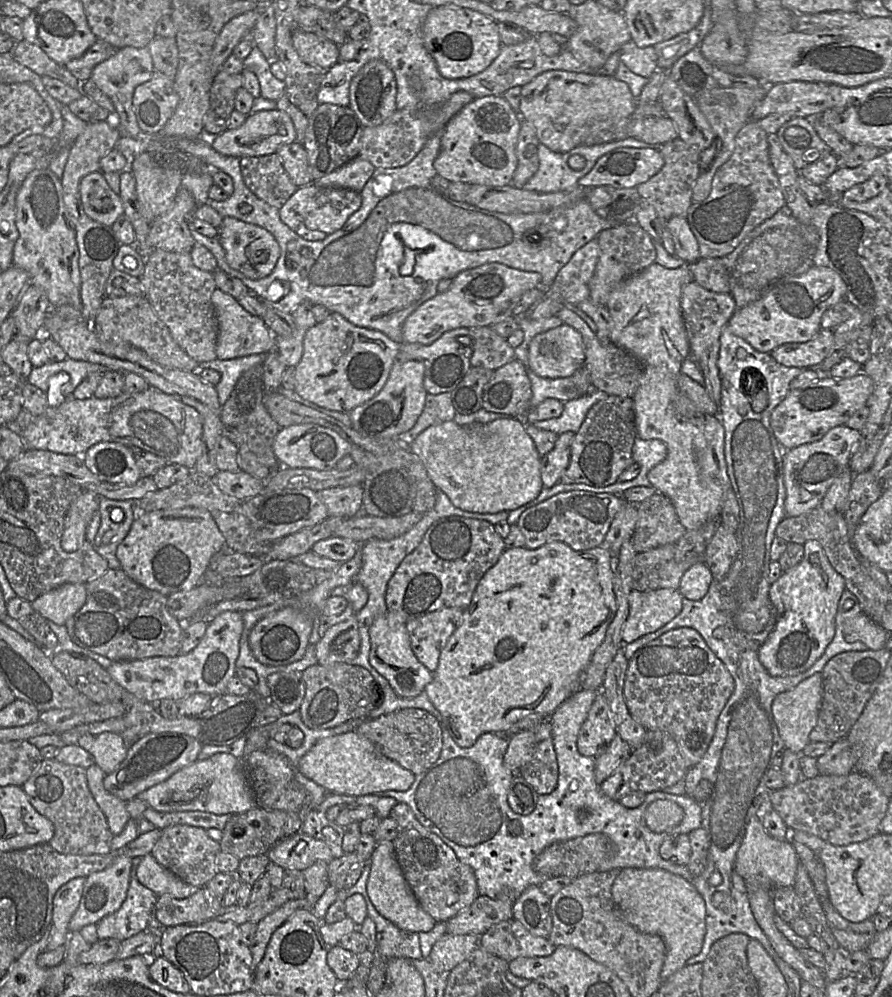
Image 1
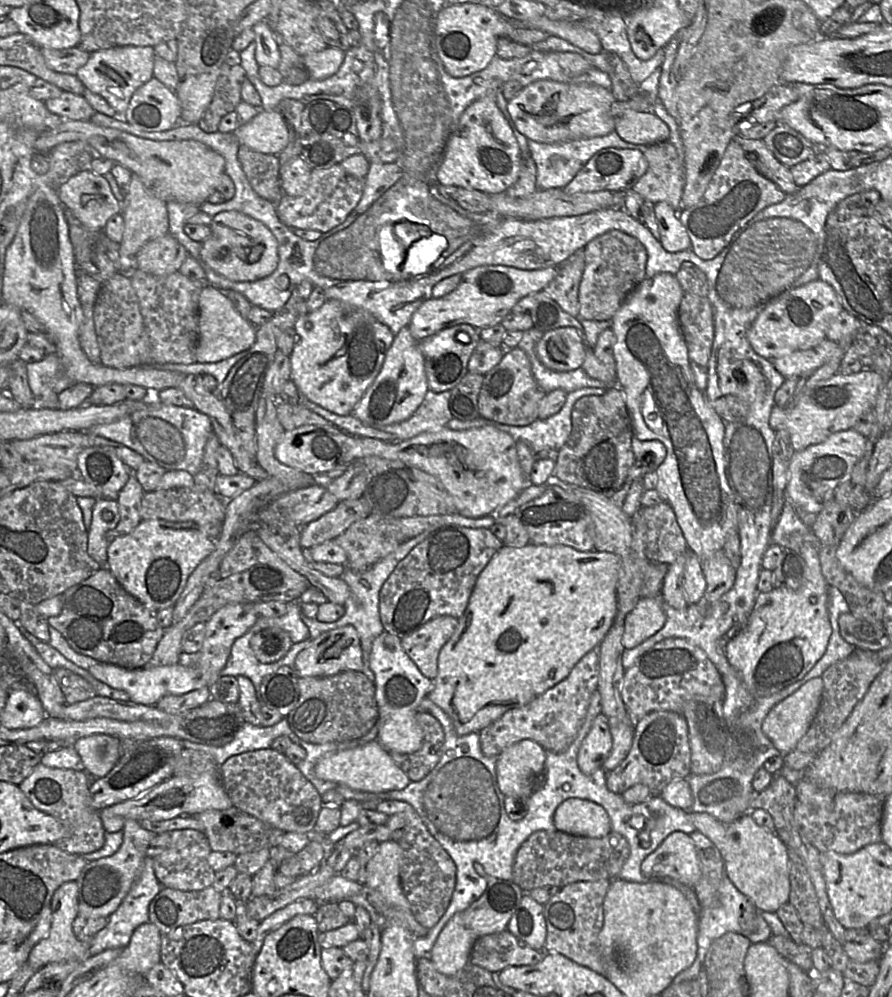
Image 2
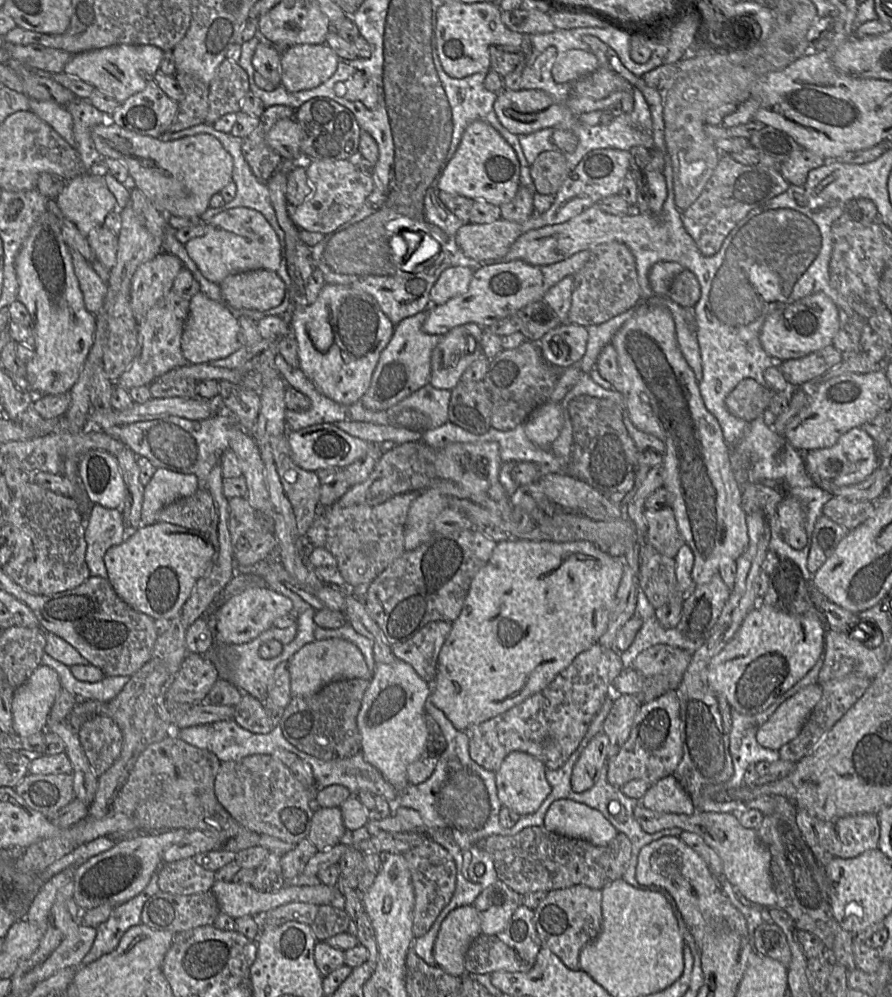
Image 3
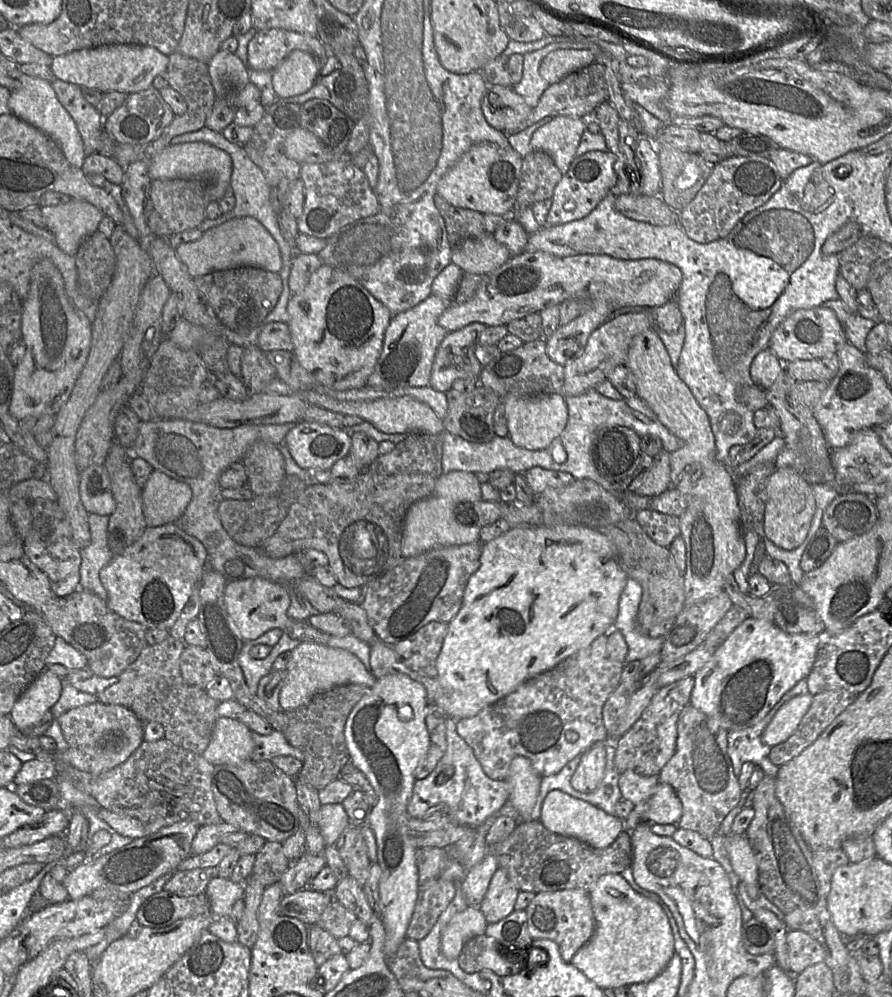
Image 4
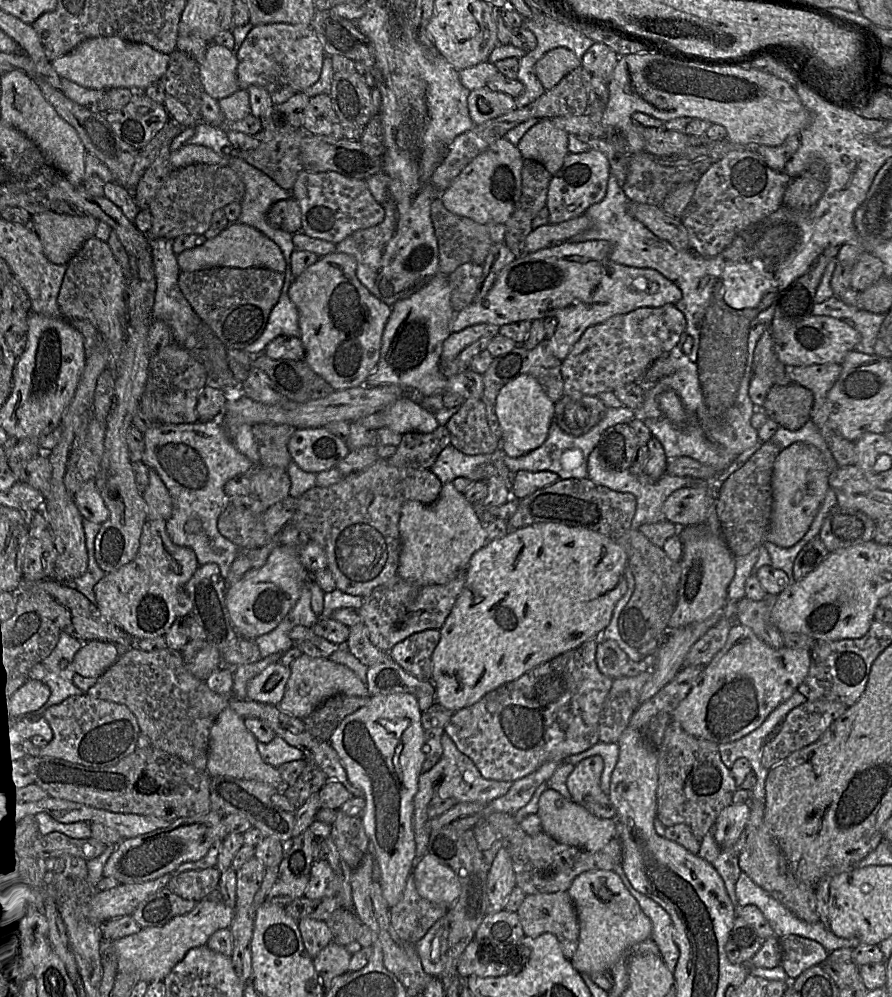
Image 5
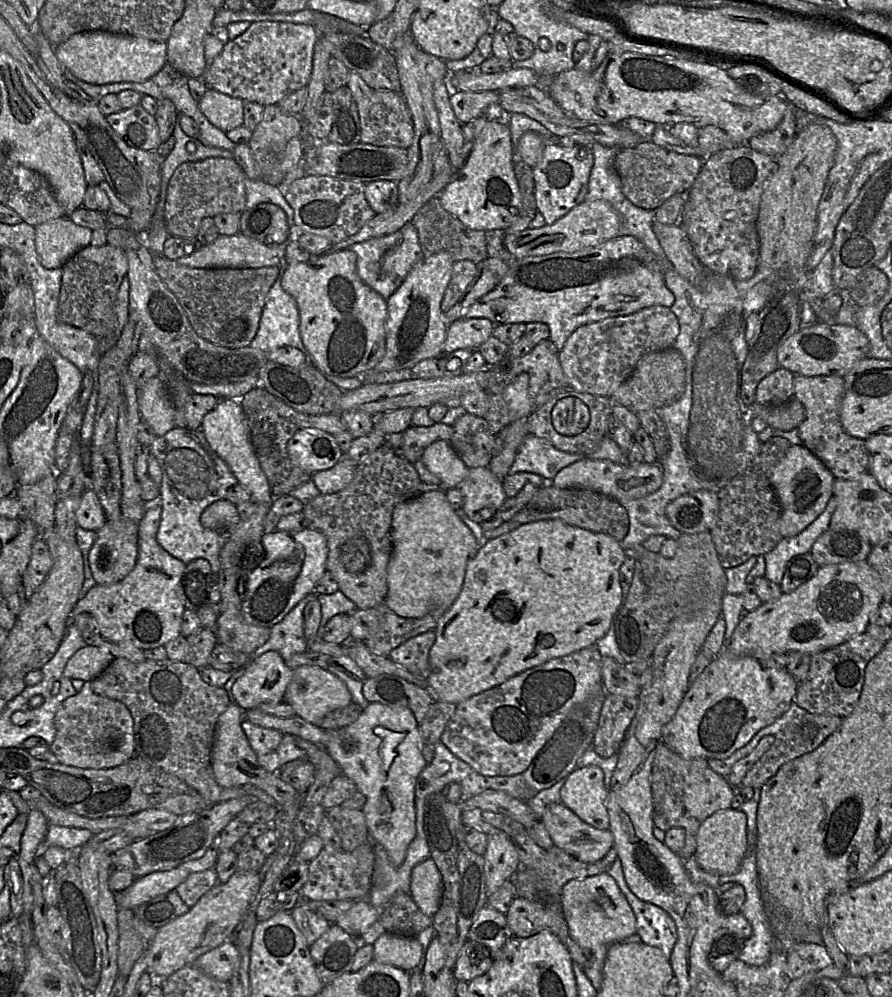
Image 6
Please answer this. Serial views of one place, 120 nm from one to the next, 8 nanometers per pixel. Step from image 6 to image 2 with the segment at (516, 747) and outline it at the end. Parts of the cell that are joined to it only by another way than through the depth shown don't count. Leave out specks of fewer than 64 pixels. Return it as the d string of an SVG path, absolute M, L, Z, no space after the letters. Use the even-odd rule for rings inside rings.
M591 650L562 681L530 703L508 710L499 719L481 729L478 733L483 754L498 757L505 748L523 739L537 742L545 751L564 751L575 739L585 719L591 696L598 688L598 674L599 654L597 650Z

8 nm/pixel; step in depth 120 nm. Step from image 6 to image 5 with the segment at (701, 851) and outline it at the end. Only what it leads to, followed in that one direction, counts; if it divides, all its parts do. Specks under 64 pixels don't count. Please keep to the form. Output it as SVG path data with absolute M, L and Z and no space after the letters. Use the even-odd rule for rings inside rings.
M749 803L730 804L720 812L713 825L713 834L721 849L737 842L746 827L749 814Z

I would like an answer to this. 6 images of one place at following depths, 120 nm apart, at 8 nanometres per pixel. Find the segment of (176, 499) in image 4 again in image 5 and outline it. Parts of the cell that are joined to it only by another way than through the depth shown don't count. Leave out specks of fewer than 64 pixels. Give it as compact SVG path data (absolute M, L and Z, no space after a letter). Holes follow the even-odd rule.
M150 469L149 484L143 496L147 504L148 519L168 520L171 517L173 511L171 496L154 469Z

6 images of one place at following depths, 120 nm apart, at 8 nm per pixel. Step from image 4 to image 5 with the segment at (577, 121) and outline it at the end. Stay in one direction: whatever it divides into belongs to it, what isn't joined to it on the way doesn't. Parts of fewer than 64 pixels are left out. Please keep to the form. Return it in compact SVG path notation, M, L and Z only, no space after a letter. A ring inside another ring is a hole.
M551 119L533 125L516 145L524 160L541 163L552 175L562 167L568 153L569 134L556 127Z

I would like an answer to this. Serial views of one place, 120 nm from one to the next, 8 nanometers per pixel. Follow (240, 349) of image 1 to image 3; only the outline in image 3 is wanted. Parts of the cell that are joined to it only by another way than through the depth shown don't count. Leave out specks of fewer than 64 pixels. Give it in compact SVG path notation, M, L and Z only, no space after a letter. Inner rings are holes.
M198 291L190 300L189 314L181 337L182 354L191 365L210 364L226 358L245 346L245 340L238 318L224 302L210 299Z

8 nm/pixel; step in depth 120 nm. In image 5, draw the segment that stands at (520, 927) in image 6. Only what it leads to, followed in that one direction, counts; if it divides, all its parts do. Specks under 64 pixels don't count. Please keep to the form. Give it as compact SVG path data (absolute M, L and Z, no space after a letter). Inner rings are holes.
M567 891L526 895L517 914L526 936L537 937L544 933L555 935L563 955L571 961L578 946L579 923L576 908Z

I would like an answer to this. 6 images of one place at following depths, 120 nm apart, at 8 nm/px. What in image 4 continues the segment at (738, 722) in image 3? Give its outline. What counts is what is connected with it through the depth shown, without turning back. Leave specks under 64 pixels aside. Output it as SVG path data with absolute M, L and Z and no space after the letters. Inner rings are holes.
M806 679L800 680L792 689L786 692L770 712L758 723L742 730L729 731L727 737L727 752L731 759L733 771L739 776L744 762L752 762L762 768L765 776L776 777L779 766L769 759L771 747L762 742L761 735L776 712L793 697L807 694Z

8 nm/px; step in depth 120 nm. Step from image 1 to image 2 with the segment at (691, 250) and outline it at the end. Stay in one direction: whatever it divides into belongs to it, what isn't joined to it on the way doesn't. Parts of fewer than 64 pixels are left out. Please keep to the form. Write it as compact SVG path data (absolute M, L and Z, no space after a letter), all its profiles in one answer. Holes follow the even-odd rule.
M661 201L654 204L654 212L658 221L659 241L663 248L670 253L691 249L691 240L677 211L667 202Z

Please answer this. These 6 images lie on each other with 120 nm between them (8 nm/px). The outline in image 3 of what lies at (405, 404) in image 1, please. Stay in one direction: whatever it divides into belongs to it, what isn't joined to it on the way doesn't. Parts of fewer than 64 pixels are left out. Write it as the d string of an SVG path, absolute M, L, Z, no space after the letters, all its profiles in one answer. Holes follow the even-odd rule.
M428 309L404 318L394 327L387 346L380 353L370 385L360 399L362 405L372 411L390 411L400 401L417 391L430 380L430 357L442 335L427 334L422 325Z

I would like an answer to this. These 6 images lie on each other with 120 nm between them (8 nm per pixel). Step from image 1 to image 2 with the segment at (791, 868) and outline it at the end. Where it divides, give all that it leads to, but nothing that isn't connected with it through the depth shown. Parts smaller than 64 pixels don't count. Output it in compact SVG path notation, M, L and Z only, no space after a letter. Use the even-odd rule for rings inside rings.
M689 810L688 814L696 830L707 836L719 849L725 874L735 887L753 902L758 910L776 912L782 904L788 902L790 892L788 847L774 831L759 826L750 813L743 814L729 823L723 823L706 812Z

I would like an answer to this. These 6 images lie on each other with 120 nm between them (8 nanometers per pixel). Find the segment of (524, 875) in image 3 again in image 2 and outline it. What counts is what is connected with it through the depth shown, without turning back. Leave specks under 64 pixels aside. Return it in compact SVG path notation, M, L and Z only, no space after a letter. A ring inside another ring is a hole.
M538 830L519 847L513 865L512 881L524 893L545 886L564 887L579 881L613 880L629 857L630 846L623 835L610 831L600 838L572 835L560 831Z

